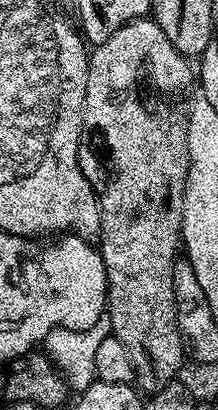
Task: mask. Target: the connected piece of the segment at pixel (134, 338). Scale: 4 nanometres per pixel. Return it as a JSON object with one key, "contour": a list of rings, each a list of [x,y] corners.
{"contour":[[[142,18],[132,20],[123,26],[119,26],[119,30],[115,30],[115,34],[111,34],[111,38],[107,38],[107,42],[96,45],[89,52],[89,69],[87,70],[87,90],[85,91],[85,102],[83,105],[83,124],[86,129],[94,128],[101,135],[101,140],[105,143],[105,152],[109,155],[109,181],[105,184],[105,192],[100,193],[101,201],[101,230],[99,233],[99,251],[103,262],[105,263],[105,273],[107,274],[107,282],[109,283],[109,294],[107,297],[107,315],[112,328],[112,335],[119,338],[119,342],[123,342],[123,346],[127,346],[127,354],[131,357],[131,366],[133,367],[133,379],[136,387],[141,387],[145,394],[152,394],[163,390],[163,386],[167,386],[171,381],[178,379],[177,371],[181,368],[181,363],[187,360],[187,349],[184,340],[179,334],[179,322],[175,318],[175,290],[173,289],[173,264],[179,258],[179,249],[182,247],[181,223],[183,222],[183,198],[185,197],[185,183],[187,182],[187,174],[189,173],[189,151],[187,150],[187,122],[189,121],[189,100],[185,91],[195,84],[195,77],[189,69],[189,60],[179,50],[175,50],[175,46],[171,46],[170,39],[167,34],[163,34],[163,30],[157,21],[152,18]]]}

